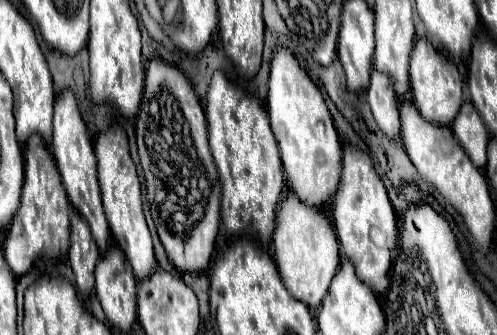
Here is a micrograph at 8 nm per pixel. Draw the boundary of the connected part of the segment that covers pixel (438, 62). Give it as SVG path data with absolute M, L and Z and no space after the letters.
M418 38L412 50L410 90L414 106L426 122L438 126L450 126L454 122L462 104L462 78L456 64L452 60L446 60L446 56L438 56L438 52L430 48L430 42L426 38Z

